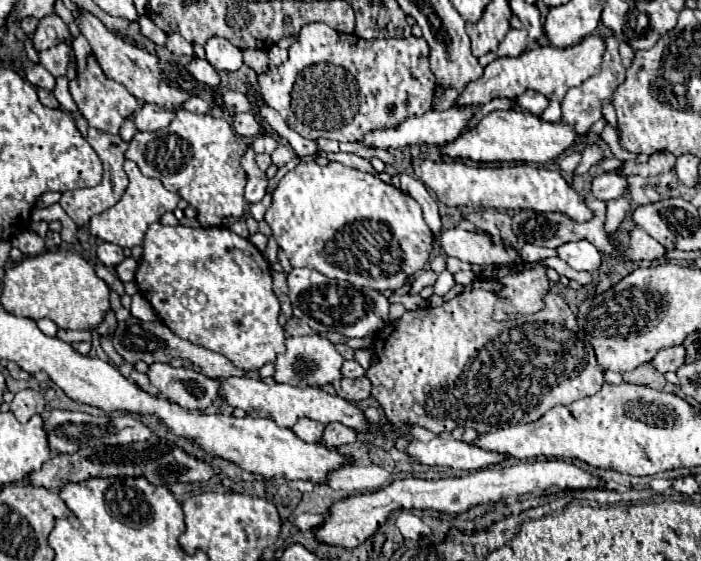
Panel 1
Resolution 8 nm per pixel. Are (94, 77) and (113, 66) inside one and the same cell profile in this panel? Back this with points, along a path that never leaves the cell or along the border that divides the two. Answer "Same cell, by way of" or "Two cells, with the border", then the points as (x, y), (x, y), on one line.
Two cells, with the border (92, 54), (96, 57), (106, 78), (115, 80), (122, 84), (122, 86), (125, 86), (126, 90), (133, 94), (141, 103)

